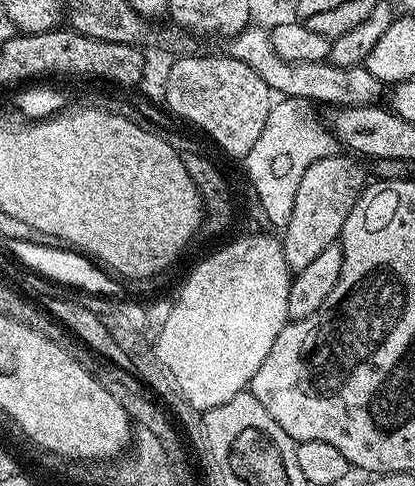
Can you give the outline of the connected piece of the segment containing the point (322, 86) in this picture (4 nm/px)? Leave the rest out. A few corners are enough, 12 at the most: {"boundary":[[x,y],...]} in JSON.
{"boundary":[[269,30],[228,39],[286,99],[332,108],[376,106],[383,84],[363,64],[288,62]]}

